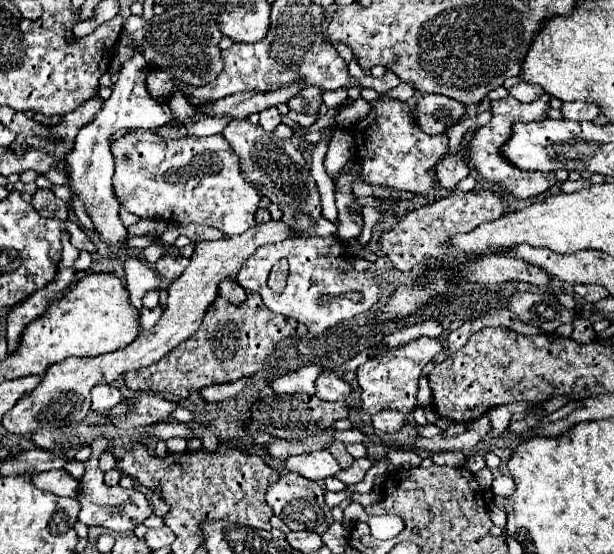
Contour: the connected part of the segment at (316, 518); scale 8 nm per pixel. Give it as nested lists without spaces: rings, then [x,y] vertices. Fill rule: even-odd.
[[[296,473],[280,475],[280,479],[270,485],[266,493],[266,501],[272,507],[274,515],[280,517],[292,531],[316,531],[318,535],[322,535],[334,523],[332,511],[324,503],[322,487],[316,481],[308,481]]]

